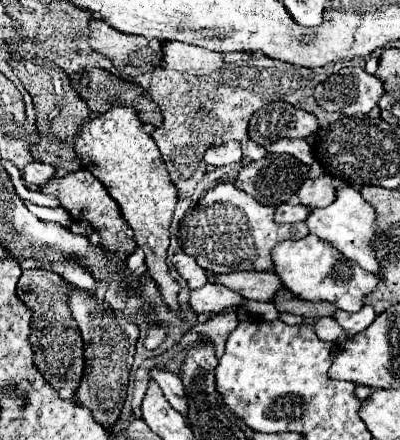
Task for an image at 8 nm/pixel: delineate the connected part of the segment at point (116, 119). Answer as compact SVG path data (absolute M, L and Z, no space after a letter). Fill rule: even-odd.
M113 107L99 117L87 121L83 127L79 127L79 133L75 135L75 153L81 159L83 167L103 183L107 193L119 205L125 223L135 233L137 247L145 251L147 273L161 287L165 303L173 311L179 311L179 285L169 275L169 267L165 265L165 255L169 247L169 223L177 205L177 193L175 185L167 177L161 153L151 135L143 131L143 123L139 121L137 113L131 107Z

